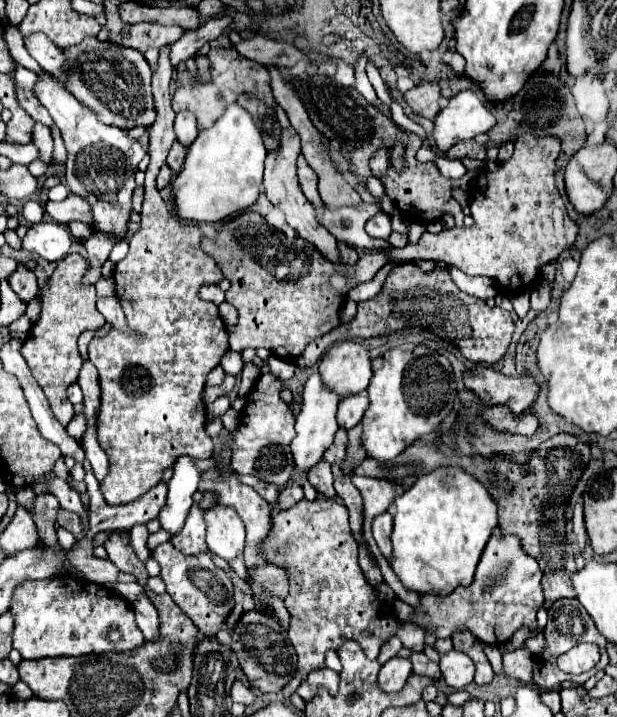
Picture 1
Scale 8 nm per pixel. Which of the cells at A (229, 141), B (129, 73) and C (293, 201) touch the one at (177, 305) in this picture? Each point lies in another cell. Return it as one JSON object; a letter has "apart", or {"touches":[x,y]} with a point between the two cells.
{"A":{"touches":[173,127]},"B":{"touches":[153,101]},"C":"apart"}

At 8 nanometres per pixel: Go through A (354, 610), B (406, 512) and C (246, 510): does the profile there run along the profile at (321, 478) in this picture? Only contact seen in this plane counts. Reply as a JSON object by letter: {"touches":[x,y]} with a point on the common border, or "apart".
{"A":{"touches":[325,498]},"B":"apart","C":"apart"}

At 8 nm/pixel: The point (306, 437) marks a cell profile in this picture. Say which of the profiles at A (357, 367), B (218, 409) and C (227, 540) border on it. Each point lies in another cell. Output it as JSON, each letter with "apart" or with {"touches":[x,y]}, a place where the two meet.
{"A":{"touches":[327,386]},"B":"apart","C":"apart"}

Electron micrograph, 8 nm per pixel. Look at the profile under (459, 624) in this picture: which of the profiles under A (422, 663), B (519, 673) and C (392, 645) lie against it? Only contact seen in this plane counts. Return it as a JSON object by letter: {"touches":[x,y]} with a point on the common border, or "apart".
{"A":"apart","B":{"touches":[529,652]},"C":"apart"}

